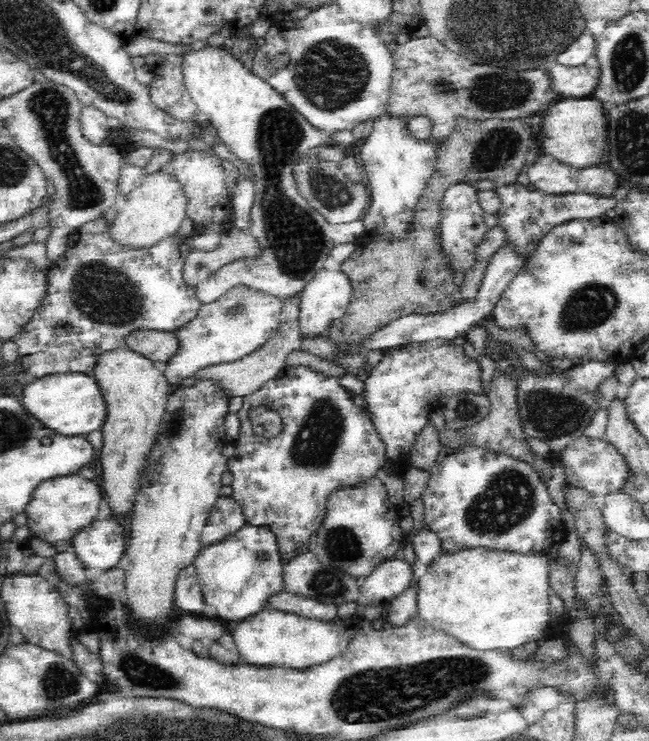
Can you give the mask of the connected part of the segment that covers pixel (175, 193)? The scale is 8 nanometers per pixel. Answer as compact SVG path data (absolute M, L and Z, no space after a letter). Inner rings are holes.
M164 171L144 173L138 180L134 189L121 200L121 205L116 218L112 222L112 237L116 241L122 241L126 245L150 245L156 244L161 238L170 236L180 230L182 220L187 217L188 191L178 175Z

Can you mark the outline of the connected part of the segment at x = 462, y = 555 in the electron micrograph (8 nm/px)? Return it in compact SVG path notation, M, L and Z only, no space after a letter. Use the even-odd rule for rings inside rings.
M460 548L454 552L442 551L427 566L426 573L416 578L416 618L433 628L453 636L458 642L478 651L504 650L524 646L526 642L540 642L548 629L550 560L530 552L511 552L498 548Z

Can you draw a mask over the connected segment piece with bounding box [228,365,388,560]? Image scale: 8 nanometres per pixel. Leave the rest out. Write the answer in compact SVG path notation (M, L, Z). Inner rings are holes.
M285 365L281 374L268 380L256 394L243 397L243 406L238 412L241 428L235 441L235 452L228 458L228 468L234 474L232 498L243 506L248 524L271 526L278 535L283 560L309 551L307 540L324 518L330 492L381 476L382 468L388 462L386 441L380 437L376 423L360 409L352 396L340 383L340 377L312 369L310 365ZM256 408L270 408L280 417L281 428L275 435L264 436L254 431L250 412Z

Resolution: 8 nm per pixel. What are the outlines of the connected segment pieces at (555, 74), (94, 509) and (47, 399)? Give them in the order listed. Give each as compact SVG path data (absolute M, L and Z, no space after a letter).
M595 54L580 66L568 67L559 63L550 66L552 90L564 98L584 98L586 94L594 92L599 84L601 73Z
M83 475L46 480L35 490L32 503L28 504L27 525L32 530L32 536L52 542L59 552L75 552L74 538L96 521L103 499L106 499L103 488Z
M91 373L51 374L30 382L23 392L22 403L30 413L60 433L87 435L102 428L108 418L108 403L98 381Z

